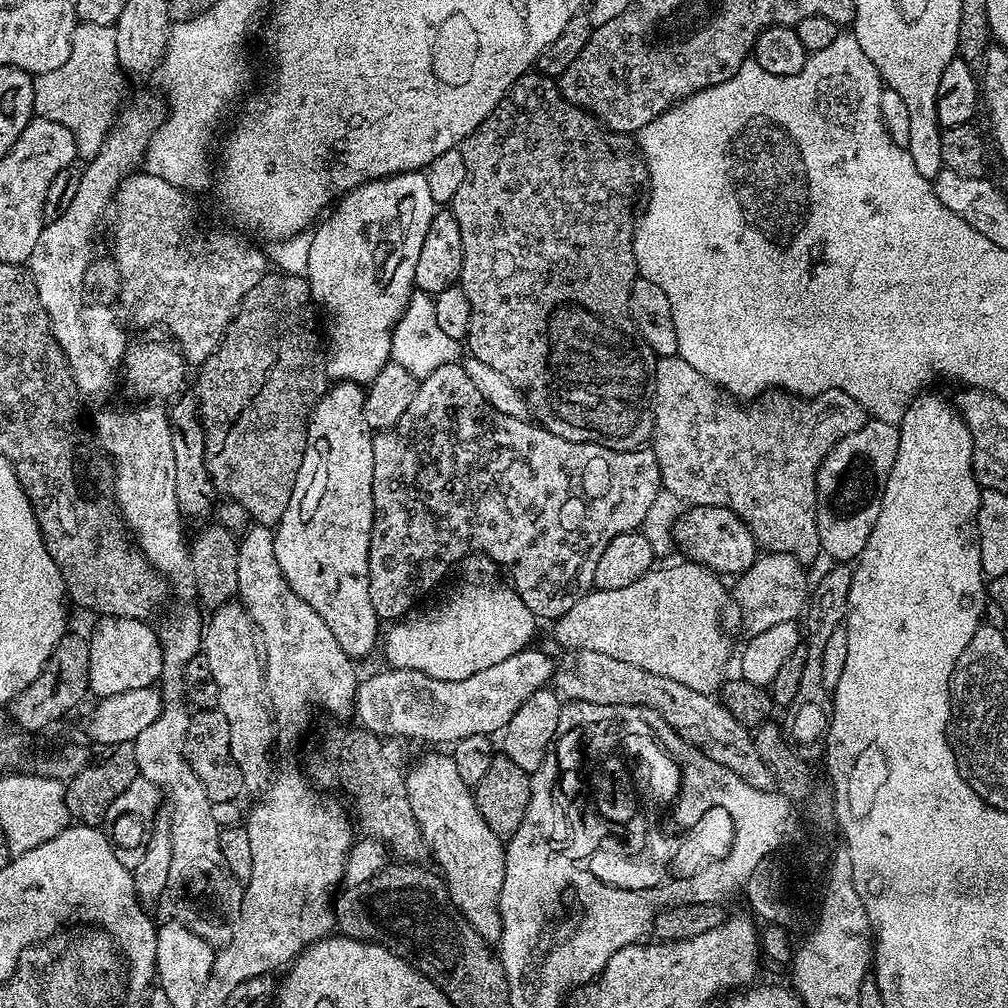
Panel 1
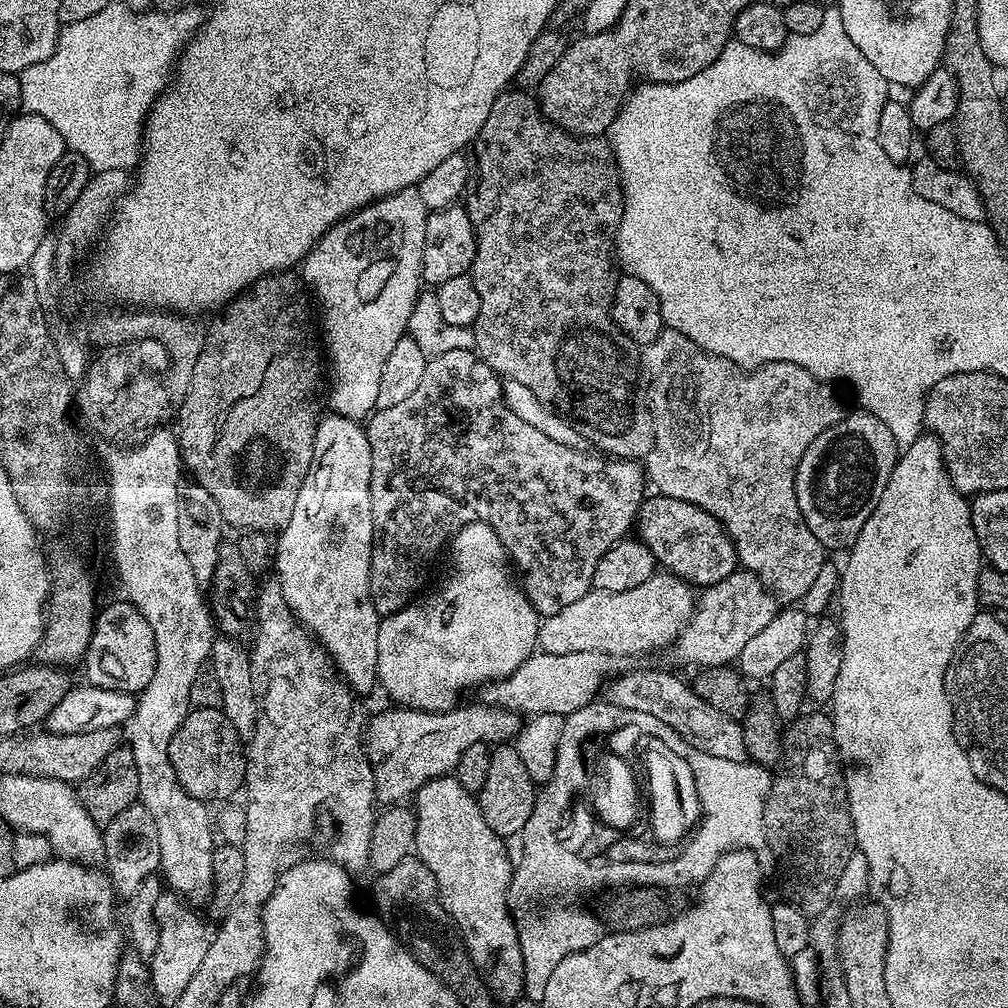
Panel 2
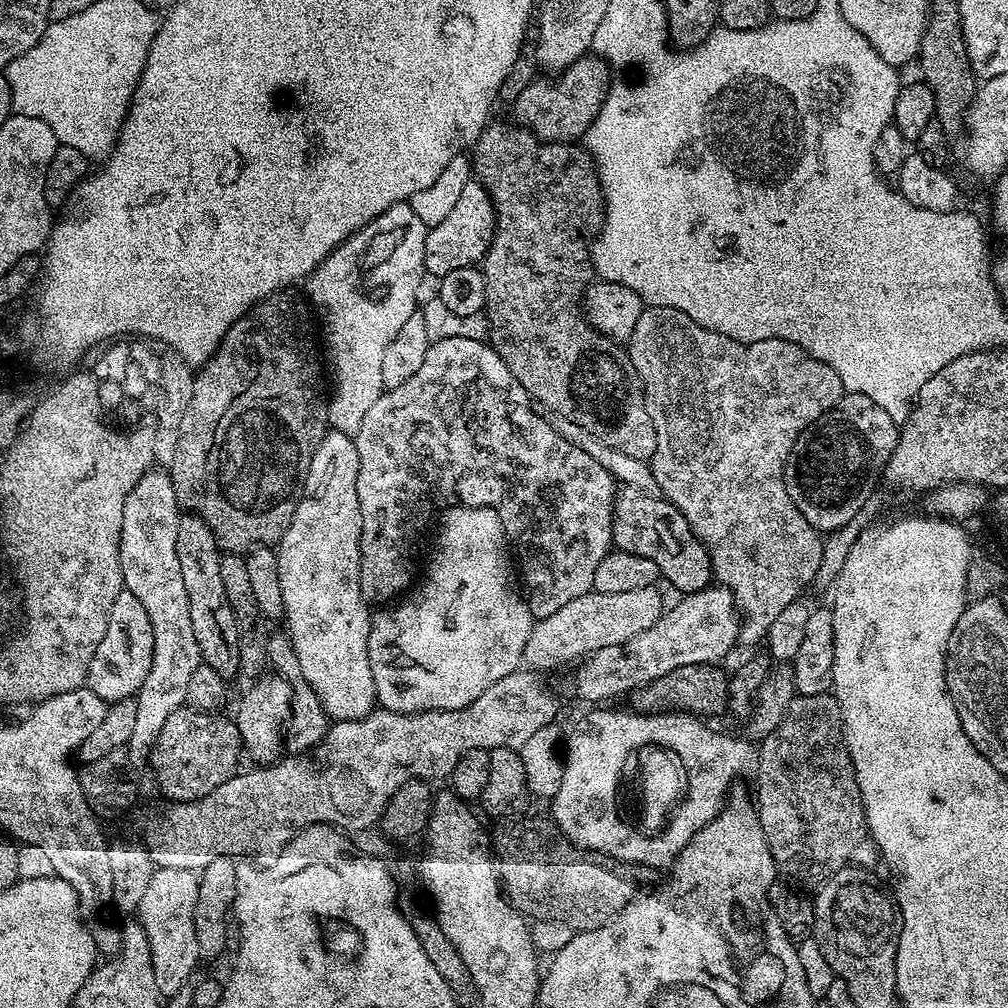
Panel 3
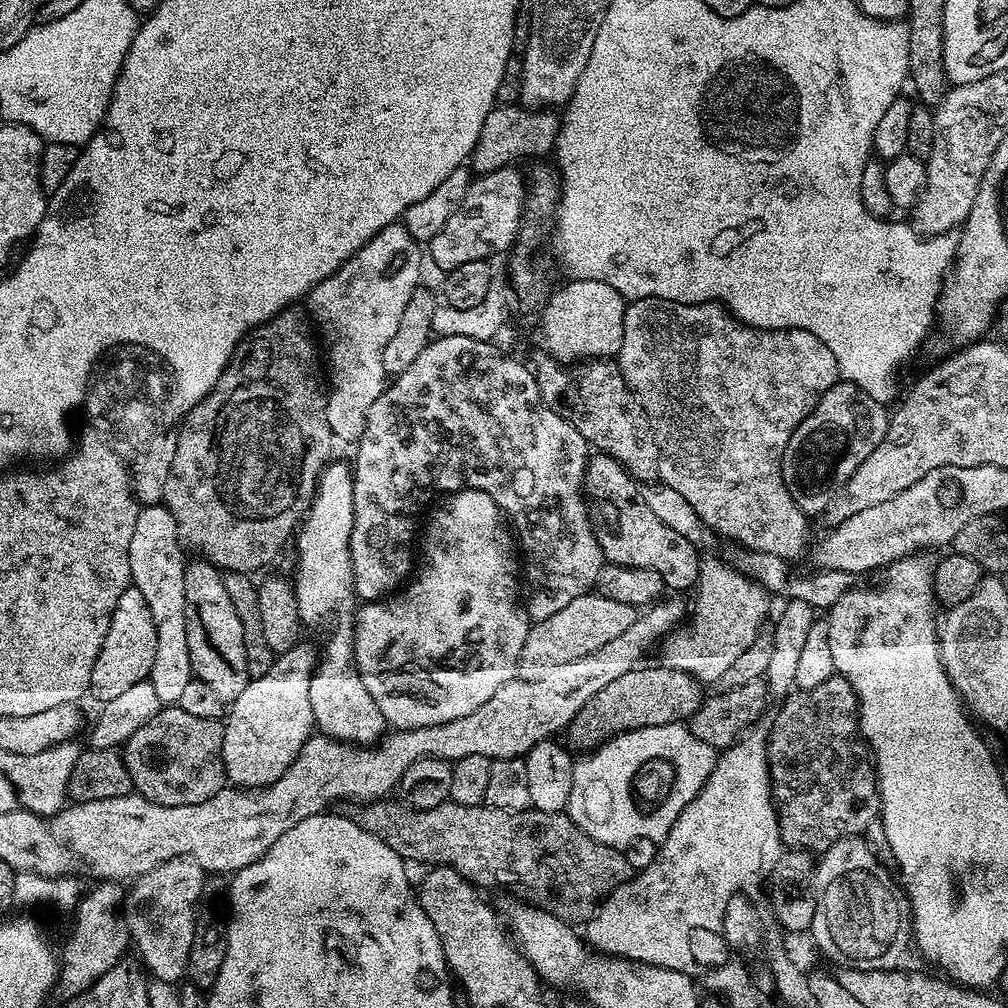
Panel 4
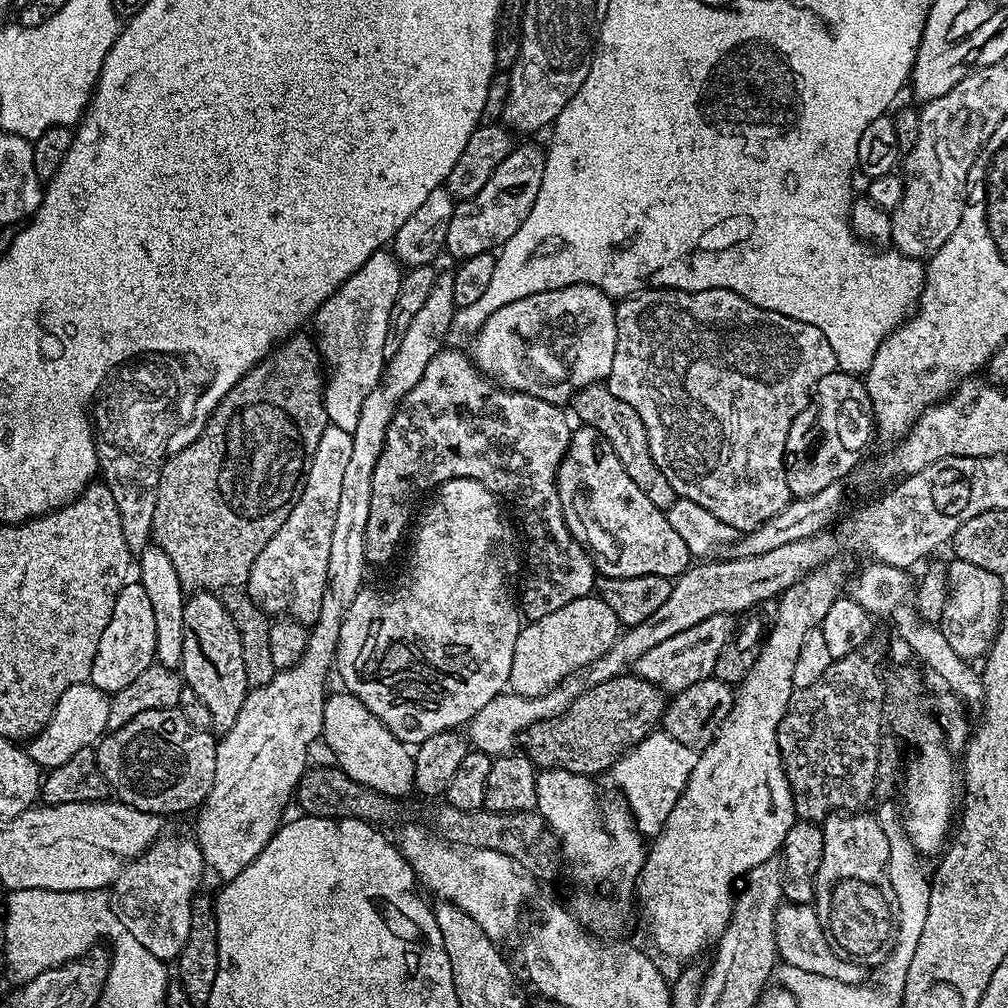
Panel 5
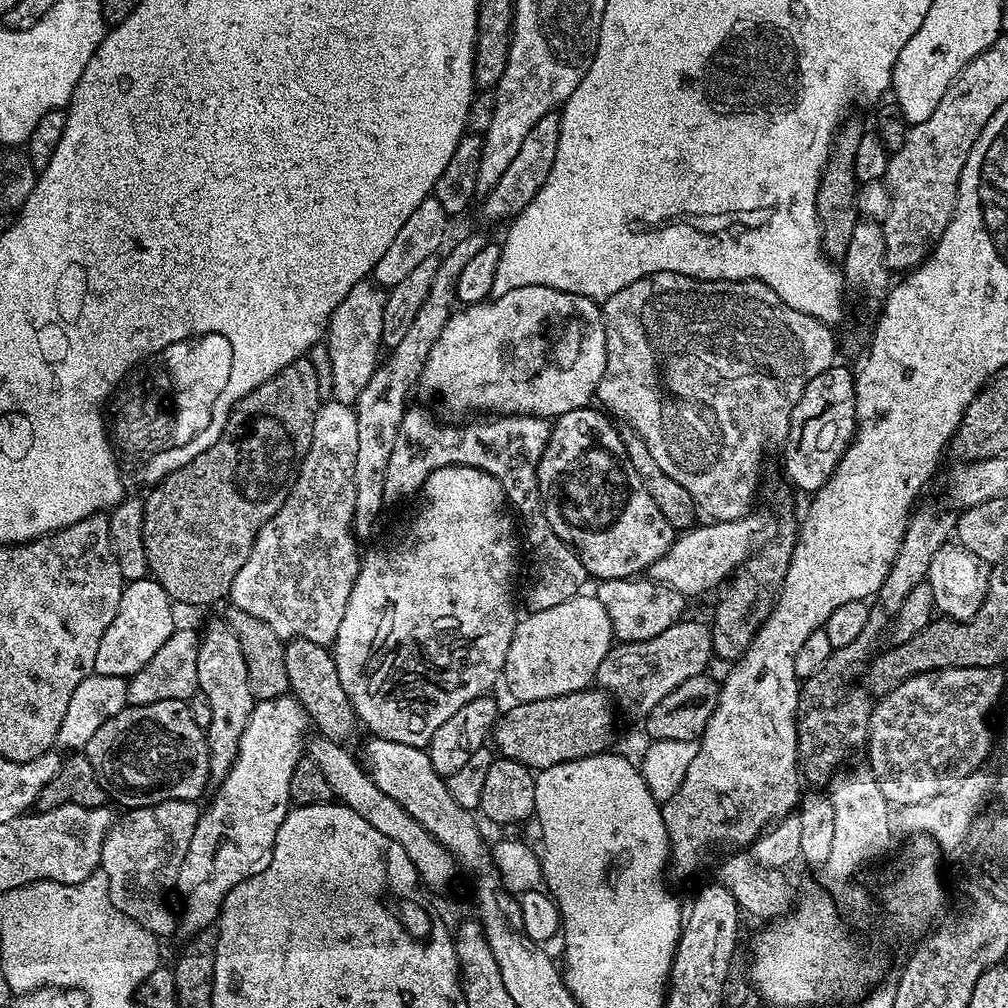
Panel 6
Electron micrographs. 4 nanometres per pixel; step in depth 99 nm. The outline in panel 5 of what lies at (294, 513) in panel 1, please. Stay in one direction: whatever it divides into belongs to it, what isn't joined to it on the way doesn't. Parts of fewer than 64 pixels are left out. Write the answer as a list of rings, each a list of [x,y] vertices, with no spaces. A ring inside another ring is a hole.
[[[339,690],[324,701],[324,731],[322,744],[332,751],[335,767],[340,768],[354,782],[381,792],[383,796],[401,798],[414,792],[414,756],[409,745],[403,744],[394,734],[390,734],[387,726],[380,721],[356,696],[347,690]]]

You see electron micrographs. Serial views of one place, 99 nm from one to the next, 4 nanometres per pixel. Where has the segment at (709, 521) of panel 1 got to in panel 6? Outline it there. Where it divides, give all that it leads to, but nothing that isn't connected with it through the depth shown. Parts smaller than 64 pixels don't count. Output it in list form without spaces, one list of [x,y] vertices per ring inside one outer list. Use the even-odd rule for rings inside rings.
[[[589,406],[555,417],[548,433],[548,445],[536,471],[540,498],[544,501],[544,513],[554,534],[558,534],[558,538],[562,538],[562,542],[569,544],[576,552],[589,577],[597,581],[636,578],[647,573],[648,567],[658,562],[666,550],[670,550],[674,529],[670,522],[666,522],[662,510],[658,510],[654,498],[646,494],[646,486],[642,486],[634,466],[628,460],[621,431],[599,410],[599,407]]]

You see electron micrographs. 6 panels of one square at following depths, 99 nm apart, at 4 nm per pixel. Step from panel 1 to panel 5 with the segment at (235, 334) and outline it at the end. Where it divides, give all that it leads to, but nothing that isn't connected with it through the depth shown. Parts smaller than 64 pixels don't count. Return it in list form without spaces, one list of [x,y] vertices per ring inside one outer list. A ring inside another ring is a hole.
[[[293,334],[286,340],[281,340],[263,360],[259,360],[237,384],[231,385],[224,396],[224,401],[213,407],[212,416],[203,425],[202,431],[195,438],[189,439],[178,454],[169,456],[160,466],[160,481],[158,482],[158,506],[154,506],[154,522],[152,523],[152,540],[155,547],[161,548],[174,564],[174,571],[178,574],[178,582],[189,593],[214,592],[219,593],[226,588],[239,588],[247,585],[248,575],[258,558],[262,554],[266,542],[278,534],[282,522],[290,518],[290,510],[300,497],[302,481],[306,476],[306,469],[311,465],[314,450],[318,450],[318,441],[329,426],[328,415],[324,409],[325,373],[322,371],[322,357],[316,341],[311,335]]]

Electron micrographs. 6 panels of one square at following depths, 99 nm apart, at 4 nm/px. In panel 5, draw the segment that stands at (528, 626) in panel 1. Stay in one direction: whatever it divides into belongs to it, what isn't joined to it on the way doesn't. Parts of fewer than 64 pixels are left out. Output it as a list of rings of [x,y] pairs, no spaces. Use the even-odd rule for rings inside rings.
[[[454,478],[439,485],[435,489],[432,501],[420,520],[420,529],[416,532],[416,541],[412,544],[412,577],[408,584],[401,588],[392,588],[389,592],[379,592],[376,588],[365,586],[354,598],[354,602],[344,610],[344,619],[340,622],[340,639],[335,641],[336,655],[334,668],[340,671],[340,680],[345,689],[360,699],[377,716],[381,722],[403,744],[419,746],[422,741],[434,734],[453,731],[467,725],[470,720],[495,696],[501,695],[509,687],[510,662],[514,662],[514,642],[518,642],[518,634],[522,627],[522,613],[518,607],[517,597],[512,596],[512,576],[519,577],[522,572],[522,552],[516,549],[516,540],[500,513],[501,501],[482,482],[470,478]]]

